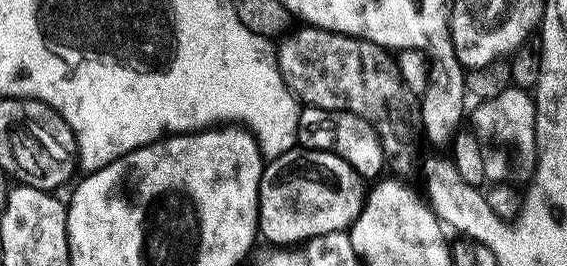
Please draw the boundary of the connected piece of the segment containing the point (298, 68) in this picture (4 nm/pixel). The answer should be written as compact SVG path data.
M303 26L296 36L291 35L284 35L277 44L279 73L283 75L287 89L304 105L334 112L351 112L374 128L415 128L417 100L411 100L411 94L416 89L409 83L408 77L404 76L400 61L395 61L388 49L359 36L346 36L314 26Z

